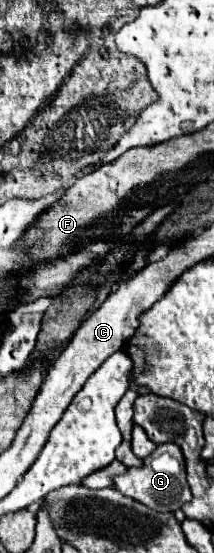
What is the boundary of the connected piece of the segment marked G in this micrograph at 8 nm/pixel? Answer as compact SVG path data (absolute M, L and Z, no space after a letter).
M166 442L160 444L150 456L142 458L142 466L138 468L130 468L124 474L118 474L112 478L112 486L122 492L124 496L138 500L140 504L152 508L152 510L160 510L160 512L176 512L184 502L188 502L192 498L190 488L186 484L186 470L184 470L184 460L182 460L182 452L176 444Z

